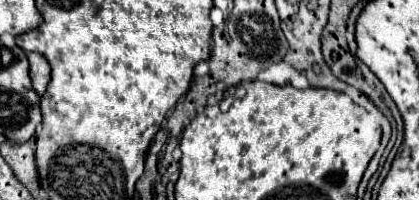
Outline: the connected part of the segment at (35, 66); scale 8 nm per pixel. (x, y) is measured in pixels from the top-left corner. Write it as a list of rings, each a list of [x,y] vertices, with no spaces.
[[[27,54],[27,58],[29,58],[29,78],[33,84],[33,90],[37,92],[37,96],[43,96],[49,84],[49,66],[45,64],[43,56]]]

